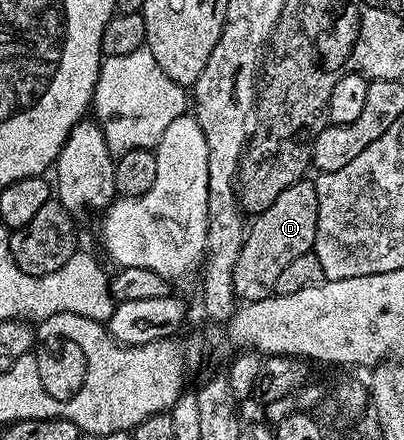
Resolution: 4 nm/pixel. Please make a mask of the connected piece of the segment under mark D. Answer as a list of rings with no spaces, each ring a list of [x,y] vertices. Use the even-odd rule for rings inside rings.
[[[305,177],[290,185],[290,189],[282,189],[282,193],[278,193],[278,198],[274,200],[274,205],[251,220],[244,237],[242,253],[238,253],[238,261],[234,261],[232,270],[237,300],[253,303],[270,298],[282,269],[286,269],[290,261],[312,251],[316,240],[317,209],[315,182]]]

